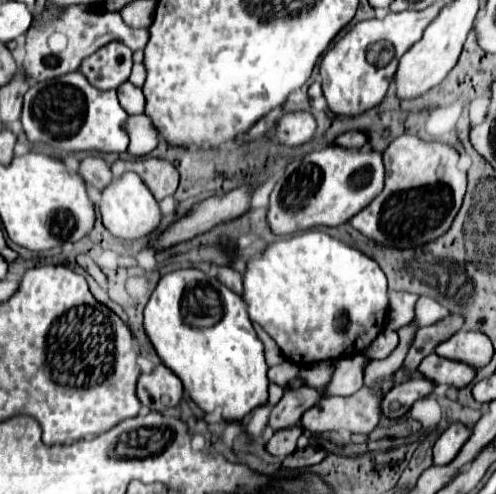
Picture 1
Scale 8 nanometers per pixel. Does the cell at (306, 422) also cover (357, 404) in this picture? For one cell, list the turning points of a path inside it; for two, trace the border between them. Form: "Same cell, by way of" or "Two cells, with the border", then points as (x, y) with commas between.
Same cell, by way of (332, 422)

